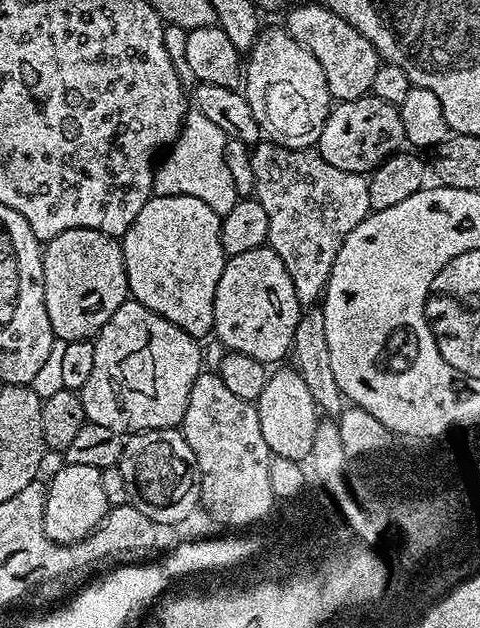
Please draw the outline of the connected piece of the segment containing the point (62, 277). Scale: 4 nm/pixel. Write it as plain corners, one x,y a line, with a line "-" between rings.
74,228
46,241
43,254
45,310
57,340
91,340
129,298
123,246
116,237

